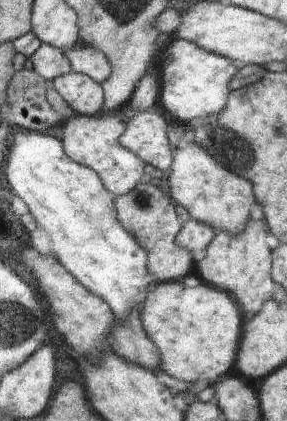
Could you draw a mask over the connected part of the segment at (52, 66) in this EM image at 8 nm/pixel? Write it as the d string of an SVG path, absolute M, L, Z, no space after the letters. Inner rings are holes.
M42 43L30 57L35 71L47 81L54 80L56 76L68 74L71 70L71 64L65 57L64 51L51 44Z

